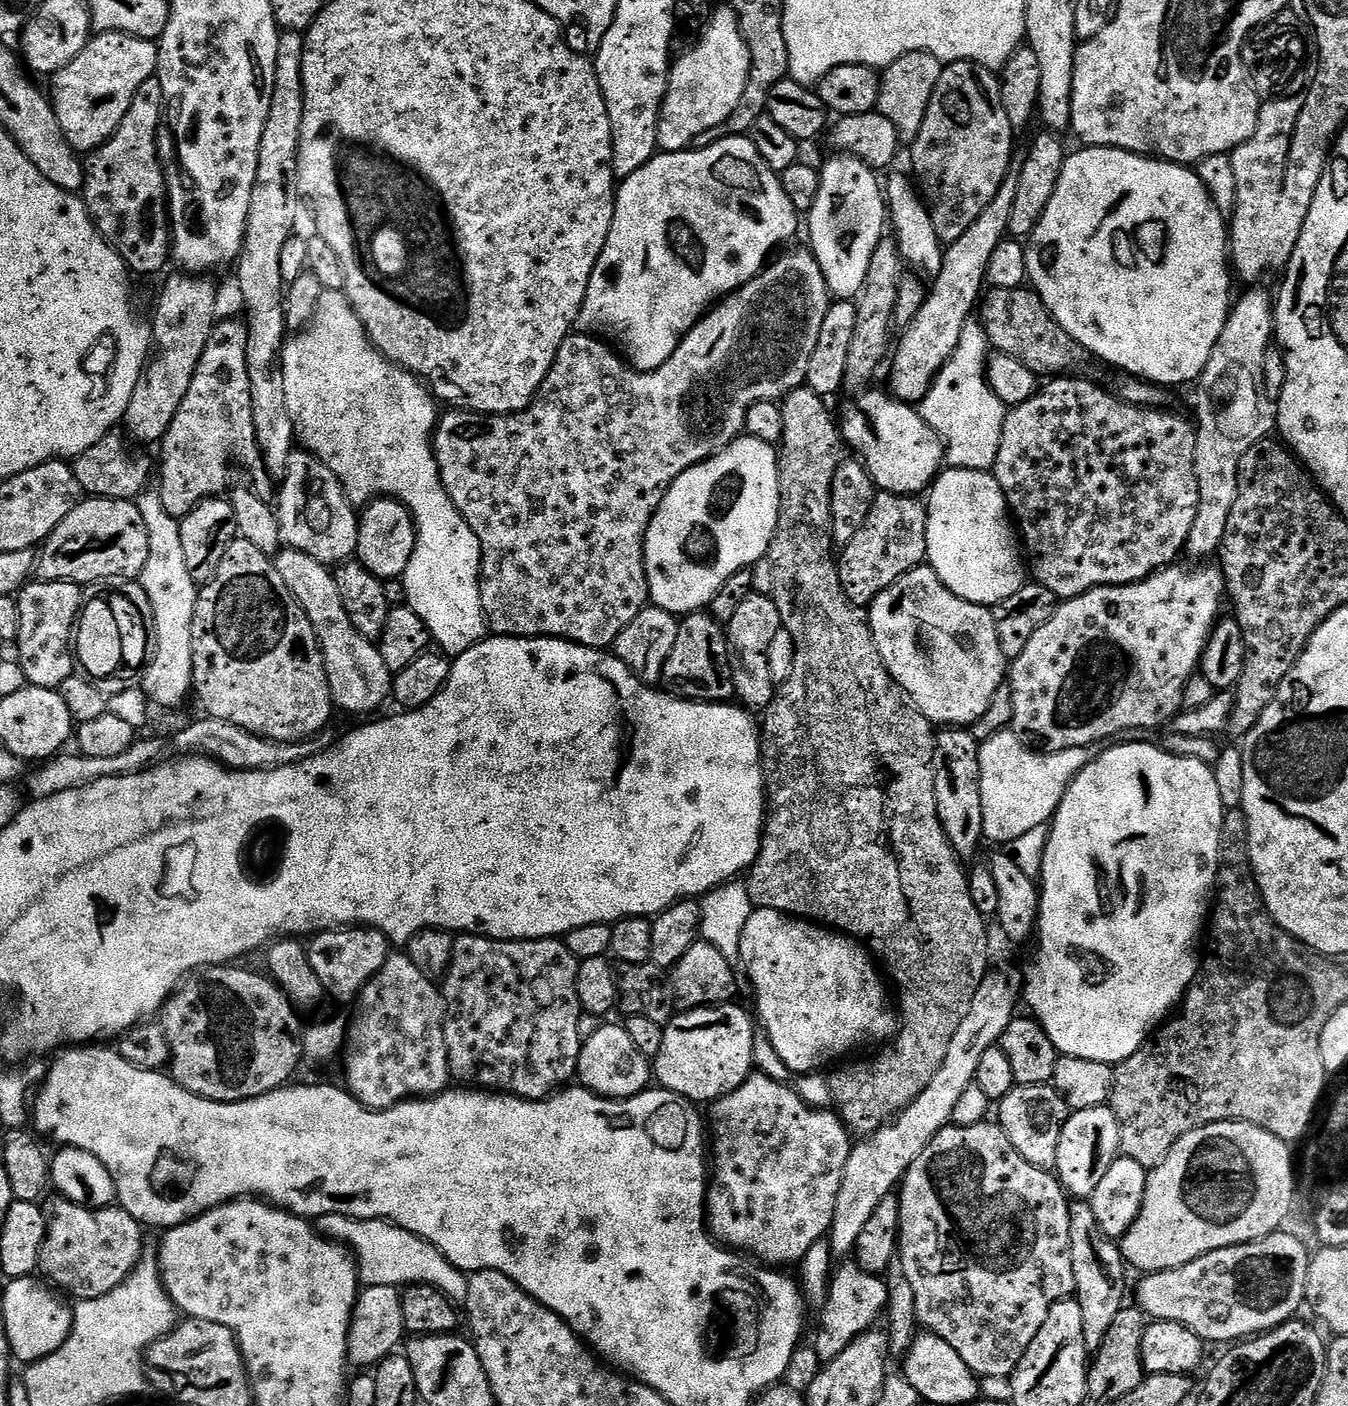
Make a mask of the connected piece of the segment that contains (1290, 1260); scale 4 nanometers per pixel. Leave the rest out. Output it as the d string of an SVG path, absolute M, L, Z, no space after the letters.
M1287 1230L1273 1232L1271 1236L1249 1244L1236 1244L1233 1248L1208 1252L1186 1266L1147 1273L1136 1288L1135 1303L1145 1317L1153 1321L1181 1324L1186 1326L1186 1330L1194 1330L1194 1334L1209 1345L1228 1346L1277 1328L1299 1313L1296 1311L1306 1300L1304 1291L1309 1259L1310 1251L1298 1237L1291 1236Z

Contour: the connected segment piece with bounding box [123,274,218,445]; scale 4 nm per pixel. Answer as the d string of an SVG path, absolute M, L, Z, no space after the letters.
M200 274L175 275L165 282L156 300L156 313L150 316L150 355L138 378L138 386L134 386L134 398L130 400L128 413L123 418L123 423L128 424L127 435L137 445L159 445L163 441L166 430L170 430L170 422L174 422L174 416L186 398L186 390L190 390L190 382L194 382L206 342L210 342L212 329L218 323L216 288L208 281L211 279Z

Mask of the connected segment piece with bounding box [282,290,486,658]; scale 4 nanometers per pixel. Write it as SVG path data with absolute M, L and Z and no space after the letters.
M324 291L322 298L318 302L316 317L312 319L310 327L307 330L295 333L285 343L282 363L284 365L286 394L288 395L288 409L290 410L292 425L296 431L296 440L299 443L304 443L301 445L321 460L336 475L338 482L344 487L344 494L348 500L354 506L367 506L373 500L391 498L399 500L401 504L407 506L412 520L416 523L416 549L402 577L404 589L406 590L407 607L412 608L414 614L418 614L418 618L422 618L422 622L426 622L428 632L432 635L432 644L439 651L452 658L461 656L466 650L470 650L474 645L485 639L486 636L484 607L482 606L482 598L480 597L480 543L474 534L474 530L470 530L466 518L462 518L462 514L454 506L450 494L446 494L446 490L442 486L442 478L440 477L434 451L434 433L438 423L438 411L436 412L438 401L436 397L432 395L428 385L419 376L415 376L407 368L398 367L397 364L385 358L377 348L373 348L372 341L369 340L366 330L358 318L358 314L353 310L352 304L348 301L343 291Z

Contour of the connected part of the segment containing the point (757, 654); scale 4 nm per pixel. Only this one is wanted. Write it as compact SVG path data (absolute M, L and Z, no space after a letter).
M768 594L747 596L738 606L738 610L734 610L734 618L726 621L726 635L734 653L732 681L736 687L735 699L745 709L766 710L776 697L778 684L770 674L770 642L774 642L774 634L780 629L780 611Z

